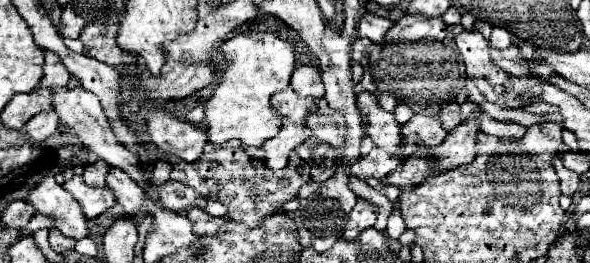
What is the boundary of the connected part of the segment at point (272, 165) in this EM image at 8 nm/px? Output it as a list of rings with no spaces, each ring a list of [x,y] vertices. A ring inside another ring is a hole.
[[[297,67],[291,75],[291,81],[287,85],[287,89],[277,91],[271,97],[271,105],[279,111],[281,115],[281,129],[279,135],[275,139],[269,139],[267,143],[263,143],[263,151],[265,155],[261,157],[261,161],[269,167],[269,169],[283,169],[289,161],[289,153],[301,145],[305,139],[309,139],[313,135],[313,131],[309,131],[305,127],[305,117],[307,113],[311,113],[315,109],[315,99],[323,97],[323,81],[321,81],[321,71],[317,67]]]

